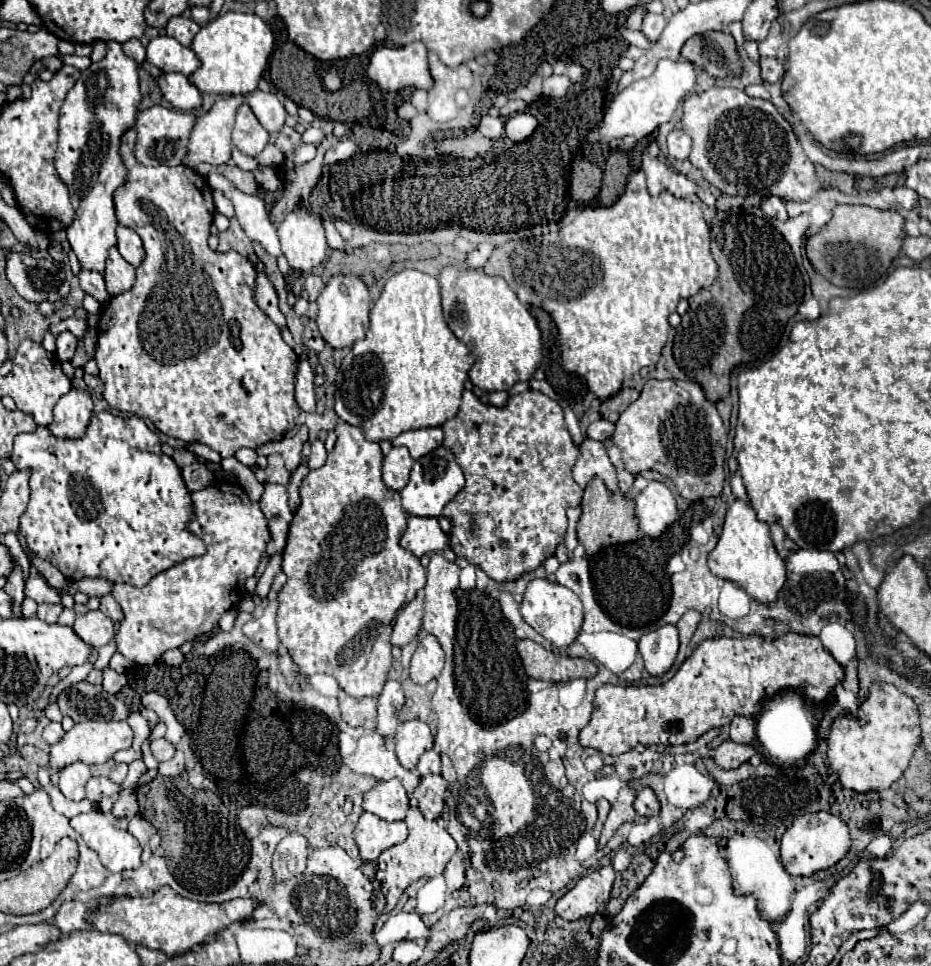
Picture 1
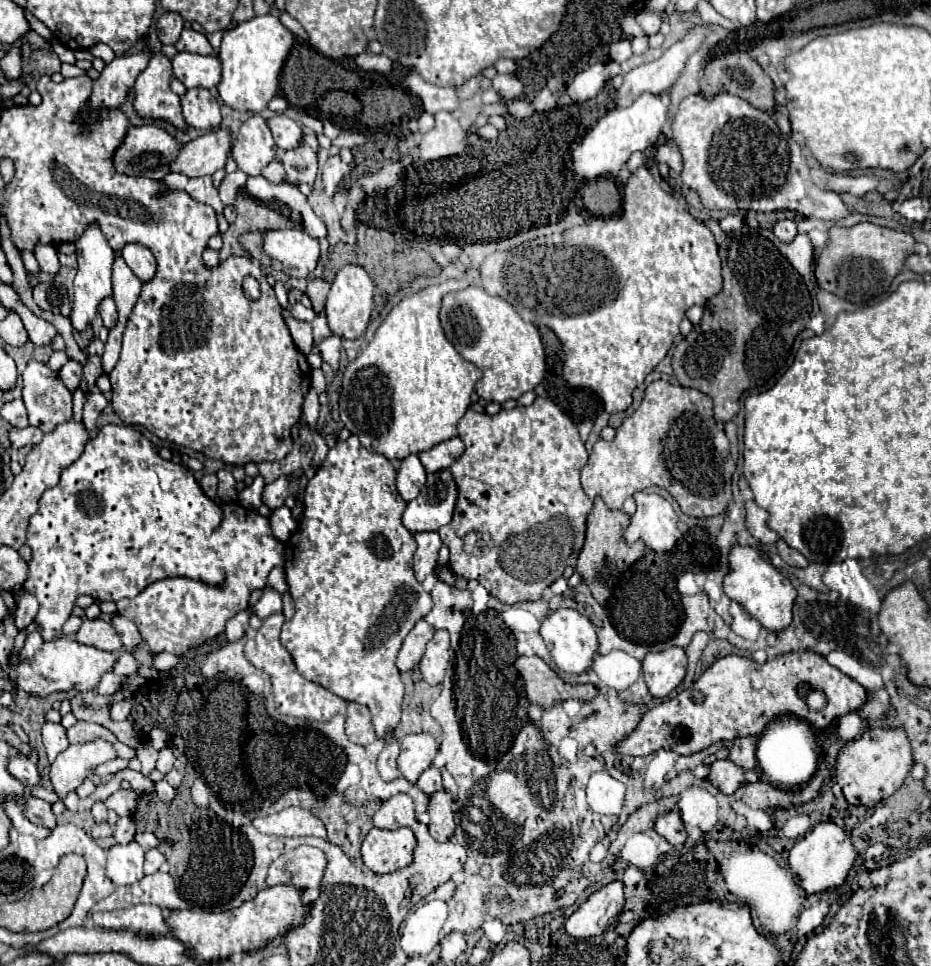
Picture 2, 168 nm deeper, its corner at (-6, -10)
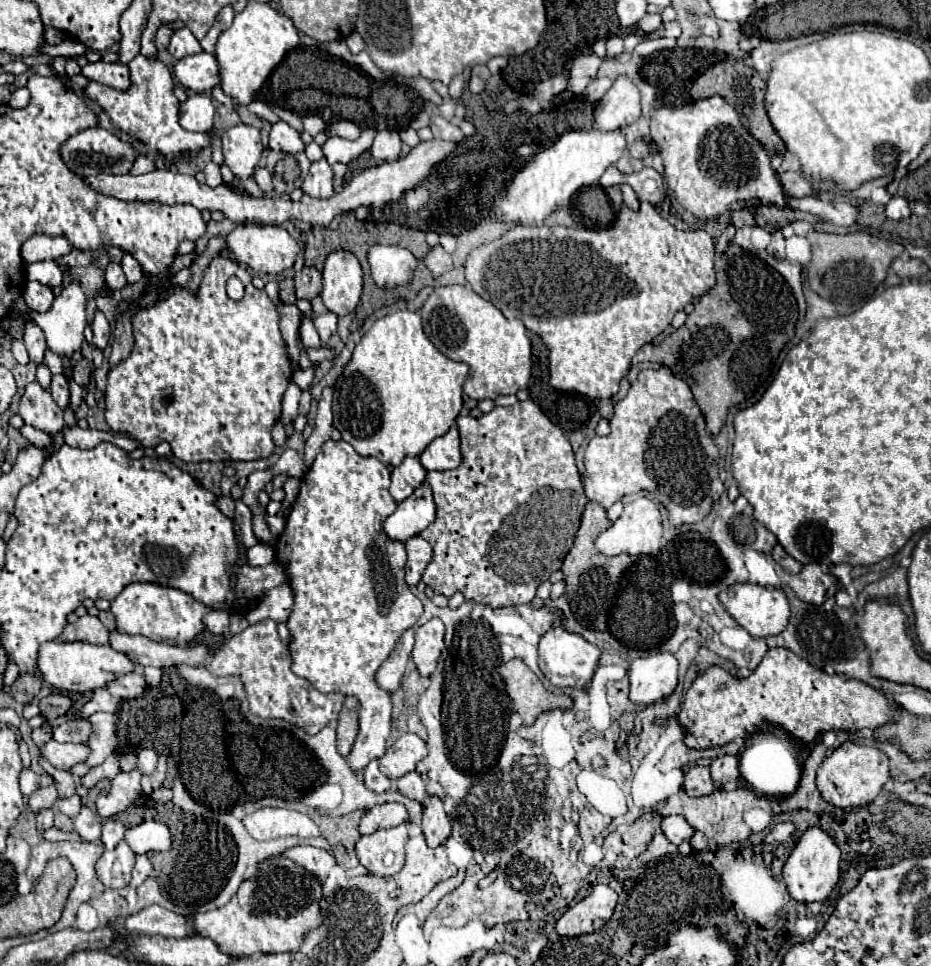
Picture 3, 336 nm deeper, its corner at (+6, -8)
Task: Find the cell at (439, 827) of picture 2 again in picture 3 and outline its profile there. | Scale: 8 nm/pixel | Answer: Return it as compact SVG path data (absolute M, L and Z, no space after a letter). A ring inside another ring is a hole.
M430 796L422 814L422 830L430 848L438 848L444 844L452 832L450 816L442 808L442 800L438 796Z

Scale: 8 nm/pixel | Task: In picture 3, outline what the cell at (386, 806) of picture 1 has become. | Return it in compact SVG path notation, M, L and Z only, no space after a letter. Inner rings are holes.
M380 804L364 812L360 822L360 834L372 834L382 828L392 828L408 820L408 812L402 804Z

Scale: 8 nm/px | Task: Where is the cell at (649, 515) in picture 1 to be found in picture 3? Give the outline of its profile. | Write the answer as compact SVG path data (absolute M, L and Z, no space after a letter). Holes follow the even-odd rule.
M638 498L630 504L624 506L624 512L620 518L606 530L602 532L594 546L604 554L604 556L618 556L618 554L628 554L628 556L644 556L644 554L656 554L660 550L662 542L662 518L660 510L656 504L648 498Z

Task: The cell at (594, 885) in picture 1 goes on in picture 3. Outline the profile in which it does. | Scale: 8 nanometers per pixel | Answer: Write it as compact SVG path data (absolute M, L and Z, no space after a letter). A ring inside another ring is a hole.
M596 884L592 894L570 906L556 922L556 932L560 936L582 936L600 932L604 924L612 918L618 894L606 886Z

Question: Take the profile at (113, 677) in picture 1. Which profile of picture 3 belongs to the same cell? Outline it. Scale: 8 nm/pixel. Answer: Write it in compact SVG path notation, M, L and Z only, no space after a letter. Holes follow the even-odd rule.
M96 712L88 718L88 722L92 724L92 734L88 740L90 756L86 758L86 764L94 768L100 766L116 748L116 718L110 712Z

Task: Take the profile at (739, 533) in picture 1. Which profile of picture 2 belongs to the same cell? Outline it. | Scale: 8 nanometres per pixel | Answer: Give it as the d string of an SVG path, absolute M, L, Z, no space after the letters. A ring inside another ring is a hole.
M732 546L728 554L728 574L724 576L724 592L728 598L744 606L744 610L756 618L764 628L778 632L788 622L792 622L792 604L796 598L796 588L790 584L790 578L784 576L778 568L772 566L770 556L760 546Z

